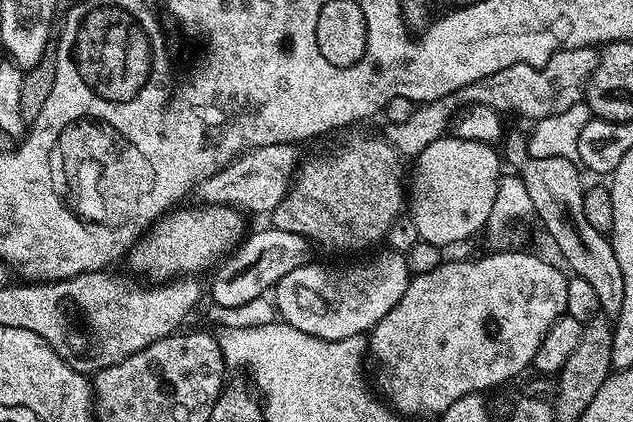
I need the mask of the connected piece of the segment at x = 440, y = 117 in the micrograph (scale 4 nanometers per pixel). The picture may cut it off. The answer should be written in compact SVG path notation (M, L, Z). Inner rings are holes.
M582 45L576 49L559 49L544 65L505 67L485 79L465 86L464 89L459 90L457 96L442 97L436 101L420 104L413 111L413 115L405 119L405 123L386 126L386 140L390 141L400 158L414 159L425 147L448 132L460 106L488 105L499 110L503 115L516 113L519 117L528 117L531 123L559 115L584 100L587 81L598 62L599 49Z

